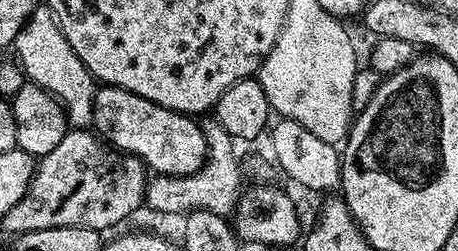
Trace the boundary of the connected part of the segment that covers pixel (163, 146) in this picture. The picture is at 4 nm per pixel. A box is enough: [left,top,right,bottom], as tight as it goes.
[92,84,209,177]

